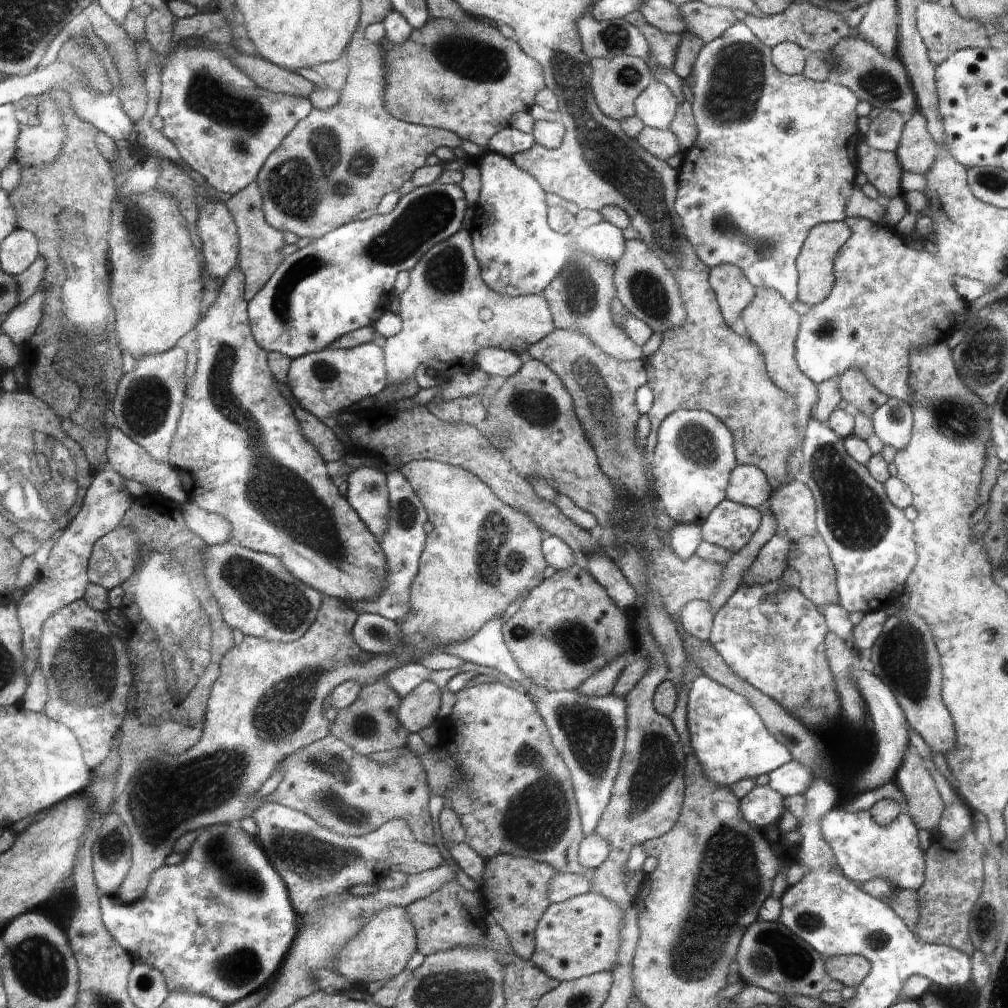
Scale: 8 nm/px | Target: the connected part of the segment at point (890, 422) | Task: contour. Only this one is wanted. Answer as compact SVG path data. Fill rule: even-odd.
M890 397L872 414L874 432L884 445L894 450L903 449L911 439L913 412L910 404Z

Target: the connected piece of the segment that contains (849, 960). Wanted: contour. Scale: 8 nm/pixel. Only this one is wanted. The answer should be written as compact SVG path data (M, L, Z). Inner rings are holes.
M838 955L824 959L826 972L844 987L860 988L869 976L871 963L862 955Z

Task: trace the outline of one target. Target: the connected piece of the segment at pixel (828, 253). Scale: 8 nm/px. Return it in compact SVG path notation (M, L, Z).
M832 220L828 223L820 223L810 229L797 258L799 274L797 300L813 307L827 298L835 283L835 256L842 248L842 244L846 244L848 238L850 238L850 228L848 228L846 221Z

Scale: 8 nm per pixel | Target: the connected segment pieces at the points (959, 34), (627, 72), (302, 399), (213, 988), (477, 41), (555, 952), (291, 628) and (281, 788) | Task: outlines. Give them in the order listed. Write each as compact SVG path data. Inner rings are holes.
M921 2L917 6L915 17L918 32L934 66L943 63L951 54L960 49L990 47L989 36L984 30L983 22L976 17L964 18L952 5L945 7L938 2Z
M620 55L611 59L593 58L589 61L593 68L591 86L599 109L605 115L617 121L634 117L636 98L654 80L648 62L628 55Z
M370 342L349 349L327 347L292 359L288 373L291 392L302 408L330 423L341 410L358 406L358 400L366 399L366 396L376 397L386 388L389 382L387 370L384 370L384 355L380 346Z
M239 824L232 826L212 826L208 828L200 838L198 842L194 844L192 848L192 854L188 858L186 864L180 864L176 866L166 866L164 870L160 870L160 874L156 874L156 878L152 880L152 890L144 895L142 900L135 902L134 904L126 904L124 910L119 910L119 914L114 914L110 904L107 903L107 915L109 916L109 922L107 927L111 930L111 933L121 942L124 948L127 948L134 955L136 963L148 963L158 970L161 970L166 975L169 987L171 989L187 989L194 994L201 994L209 996L214 1000L220 1001L222 1004L234 1005L244 997L259 991L260 988L264 988L266 984L270 984L270 980L274 978L274 974L278 972L278 958L280 958L280 964L284 962L294 938L296 938L296 912L292 908L293 904L290 904L291 898L288 898L286 892L286 883L280 880L281 876L278 876L279 871L272 868L272 864L268 862L268 858L264 856L265 852L262 852L256 842L254 842L254 836L248 836L244 832L244 828L241 828Z
M468 14L462 22L455 23L450 19L429 18L420 28L412 29L408 38L401 43L393 43L386 36L383 42L383 63L386 67L386 94L388 110L404 122L448 128L462 140L470 140L487 148L490 138L499 130L512 126L514 118L514 78L516 78L516 106L530 108L532 98L538 90L544 88L543 69L536 59L528 58L514 40L502 38L498 28L488 26L476 17Z
M594 890L568 901L552 903L535 930L535 952L530 959L557 981L573 981L594 973L611 972L619 965L622 918L623 910ZM578 924L582 924L582 934L597 934L592 950L598 950L598 958L578 958Z
M230 538L226 542L209 545L207 558L209 586L215 596L218 596L224 620L234 630L240 630L245 637L291 643L303 637L304 633L318 620L319 610L322 608L325 596L297 579L276 555L248 549L234 538Z
M332 733L318 741L290 753L281 764L284 769L282 781L269 796L269 800L285 807L311 815L317 823L328 827L338 834L370 834L395 819L404 819L413 828L420 843L439 844L437 836L436 810L432 810L432 791L425 777L424 767L411 755L400 755L394 763L379 763L356 753L346 743Z

